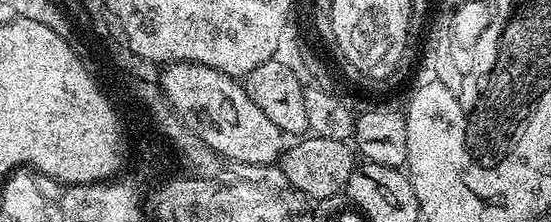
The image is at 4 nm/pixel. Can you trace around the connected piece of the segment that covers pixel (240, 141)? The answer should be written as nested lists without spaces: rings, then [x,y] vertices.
[[[169,63],[159,72],[158,84],[165,98],[176,111],[186,126],[195,128],[198,137],[218,154],[235,159],[238,162],[256,164],[275,164],[286,147],[286,136],[283,131],[250,101],[245,84],[233,76],[224,75],[218,69],[210,69],[197,63]]]

